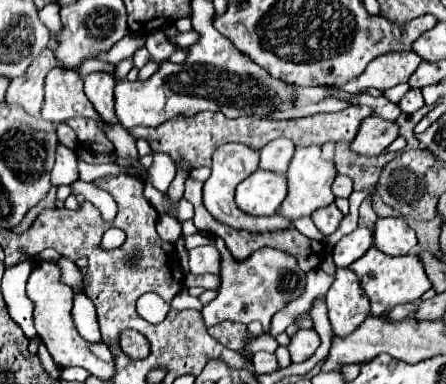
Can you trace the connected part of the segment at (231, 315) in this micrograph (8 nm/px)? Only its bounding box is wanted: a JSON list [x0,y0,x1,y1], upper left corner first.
[182,221,306,335]

